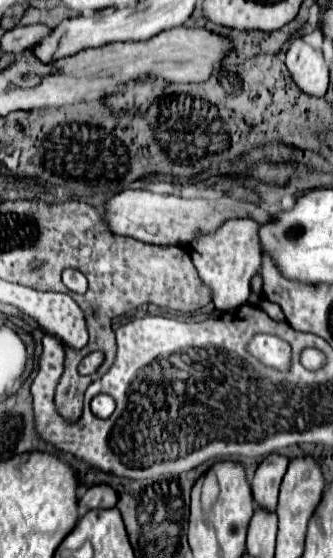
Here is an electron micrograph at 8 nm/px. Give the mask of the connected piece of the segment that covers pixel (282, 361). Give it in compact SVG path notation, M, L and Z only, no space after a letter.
M256 334L246 348L250 356L254 356L258 362L262 362L268 368L274 368L278 372L290 370L292 348L290 344L286 344L286 340L274 334Z

